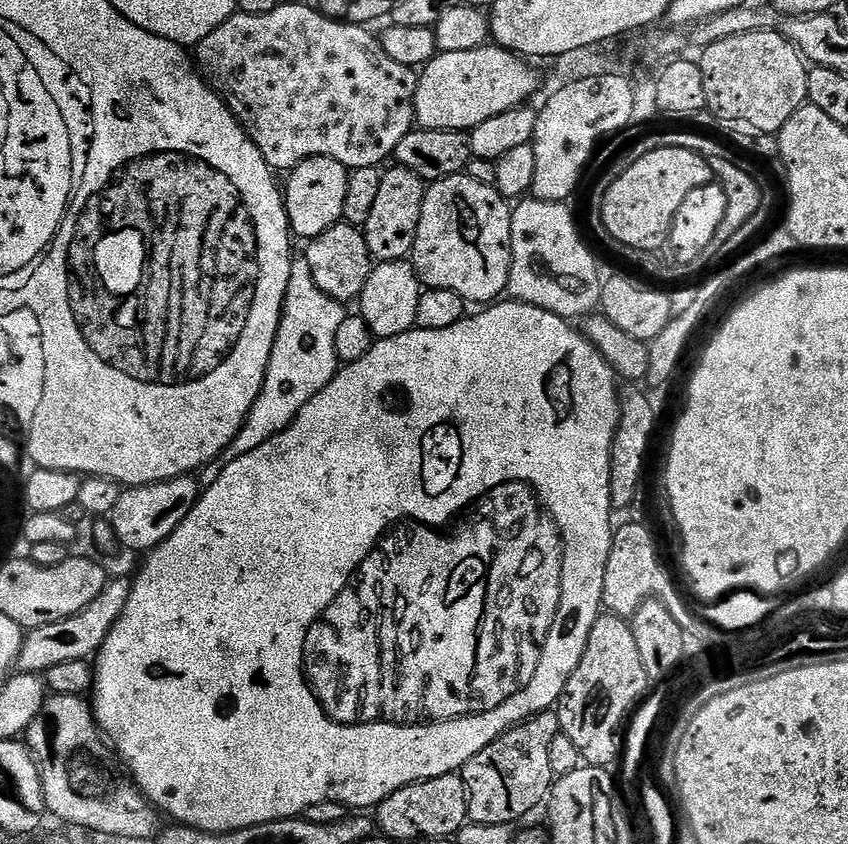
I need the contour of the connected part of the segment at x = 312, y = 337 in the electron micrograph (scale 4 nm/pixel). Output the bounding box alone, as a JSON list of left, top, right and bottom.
[227,259,346,457]

